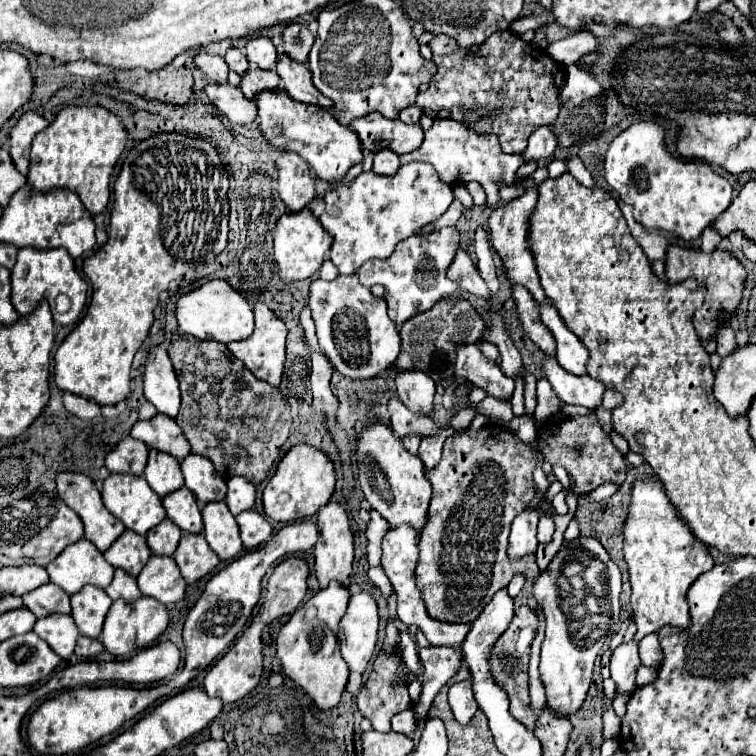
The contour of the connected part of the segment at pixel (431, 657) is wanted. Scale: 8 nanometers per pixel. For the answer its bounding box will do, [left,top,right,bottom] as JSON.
[412,646,462,726]

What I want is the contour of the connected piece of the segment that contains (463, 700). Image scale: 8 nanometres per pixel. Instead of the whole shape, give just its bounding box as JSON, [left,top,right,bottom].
[448,678,476,724]

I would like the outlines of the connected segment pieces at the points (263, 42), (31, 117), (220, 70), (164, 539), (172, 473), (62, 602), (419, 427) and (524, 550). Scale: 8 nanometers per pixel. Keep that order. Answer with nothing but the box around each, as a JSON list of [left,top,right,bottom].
[[246,36,278,70],[10,112,48,176],[194,52,228,82],[146,518,182,556],[144,450,184,498],[22,582,71,618],[388,394,438,438],[508,508,538,558]]

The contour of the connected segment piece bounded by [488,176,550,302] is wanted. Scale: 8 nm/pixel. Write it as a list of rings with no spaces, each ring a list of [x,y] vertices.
[[[526,176],[520,182],[524,184],[524,194],[514,198],[514,200],[510,200],[510,202],[506,202],[500,208],[494,208],[494,212],[492,212],[490,220],[488,220],[490,242],[498,250],[500,258],[504,262],[508,278],[512,282],[516,282],[516,284],[526,286],[536,302],[550,302],[546,298],[546,294],[542,292],[538,272],[536,272],[536,264],[534,264],[534,254],[530,252],[530,216],[532,216],[532,212],[536,208],[536,202],[538,202],[538,186],[536,186],[532,176]]]

